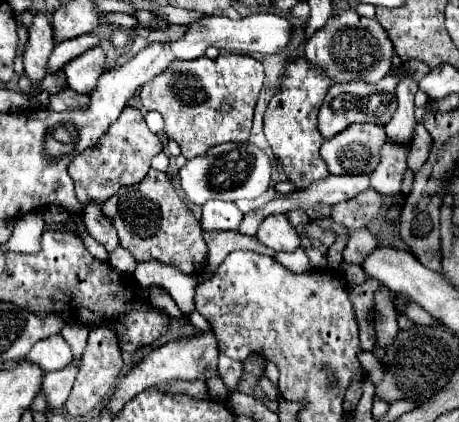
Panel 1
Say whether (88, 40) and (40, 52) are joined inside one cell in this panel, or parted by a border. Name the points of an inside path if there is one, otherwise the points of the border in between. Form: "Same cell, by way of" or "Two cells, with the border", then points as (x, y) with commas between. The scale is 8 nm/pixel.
Two cells, with the border (47, 75), (47, 63), (50, 59), (50, 56), (52, 55), (52, 52), (54, 51), (55, 43)

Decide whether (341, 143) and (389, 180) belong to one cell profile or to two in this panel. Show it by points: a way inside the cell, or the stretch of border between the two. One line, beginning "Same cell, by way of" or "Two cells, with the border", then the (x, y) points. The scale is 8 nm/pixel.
Two cells, with the border (370, 175), (376, 169), (376, 166), (378, 166), (379, 164), (380, 148), (382, 148), (384, 142), (387, 139)

